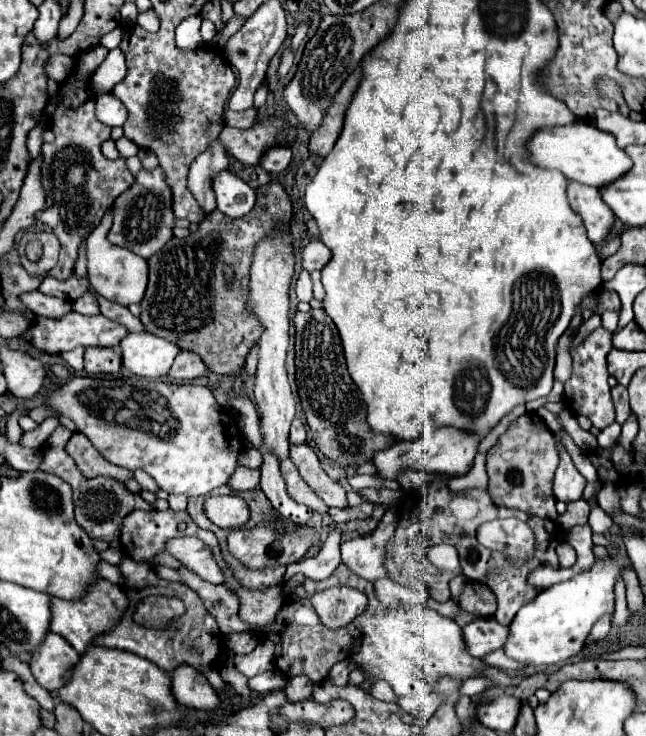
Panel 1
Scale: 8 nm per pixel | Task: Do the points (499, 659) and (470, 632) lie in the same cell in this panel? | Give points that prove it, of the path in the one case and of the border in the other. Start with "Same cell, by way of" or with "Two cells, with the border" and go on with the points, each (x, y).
Two cells, with the border (482, 659), (486, 654), (492, 653), (493, 651), (499, 649), (503, 649)

